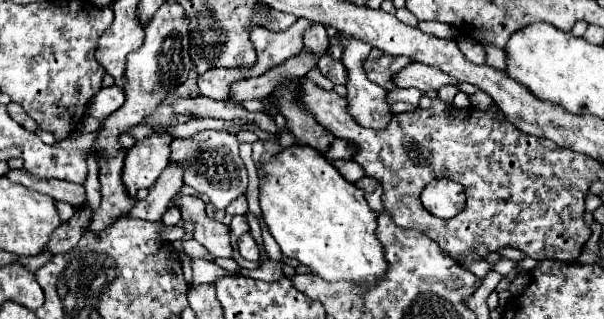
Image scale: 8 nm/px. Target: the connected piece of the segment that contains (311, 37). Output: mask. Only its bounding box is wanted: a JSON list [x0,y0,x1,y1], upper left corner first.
[304,23,330,53]

